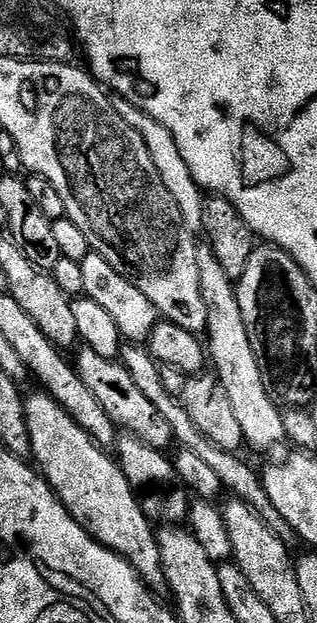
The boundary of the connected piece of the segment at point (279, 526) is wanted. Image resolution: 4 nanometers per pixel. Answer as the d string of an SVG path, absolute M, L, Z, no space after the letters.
M142 345L123 346L120 361L128 369L128 377L132 377L132 382L144 393L144 397L148 397L148 401L152 401L152 405L156 405L156 410L163 415L164 421L168 421L168 425L172 425L172 433L177 446L196 453L216 473L222 482L223 488L227 492L230 490L229 494L233 498L247 503L285 543L288 545L293 544L296 539L295 533L288 525L288 521L284 521L284 517L280 517L279 511L276 510L276 505L272 505L272 501L268 498L268 493L262 484L259 472L257 470L253 471L241 459L243 457L241 454L225 451L216 445L212 445L212 441L208 441L208 437L204 437L204 433L200 433L200 429L196 429L192 417L188 417L188 413L182 408L181 402L172 397L172 393L168 393L168 389L164 389L164 385L160 381L160 364L150 354L149 350Z

